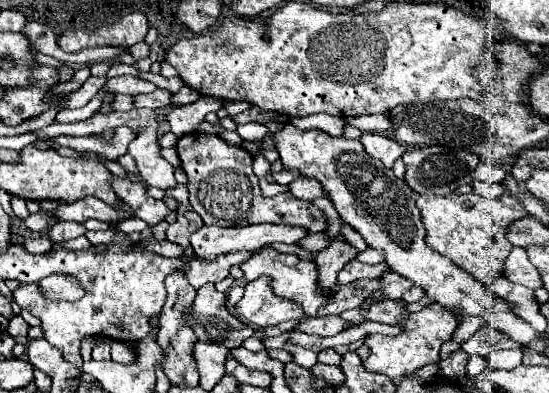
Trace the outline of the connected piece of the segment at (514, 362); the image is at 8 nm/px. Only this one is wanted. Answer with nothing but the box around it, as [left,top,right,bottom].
[492,350,522,370]

